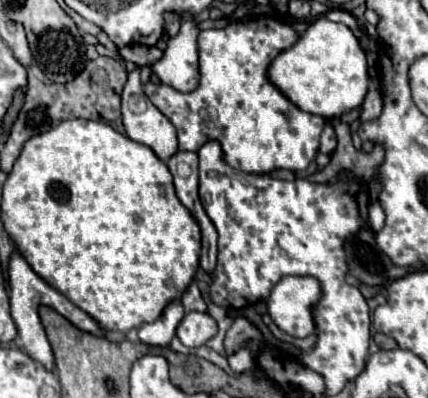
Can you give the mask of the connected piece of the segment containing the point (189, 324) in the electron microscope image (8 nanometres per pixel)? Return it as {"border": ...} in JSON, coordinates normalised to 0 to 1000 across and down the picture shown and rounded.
{"border":[[[463,781],[430,791],[430,802],[411,827],[411,847],[439,877],[477,867],[500,842],[505,842],[505,807],[486,786],[463,786]]]}

